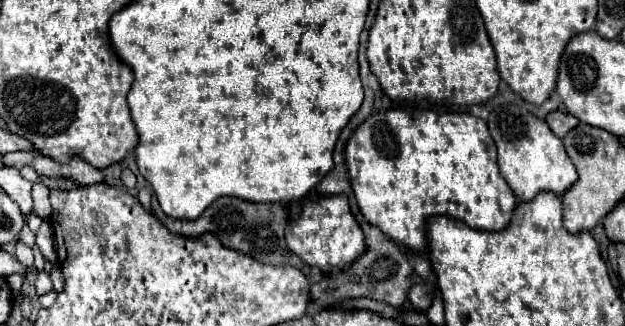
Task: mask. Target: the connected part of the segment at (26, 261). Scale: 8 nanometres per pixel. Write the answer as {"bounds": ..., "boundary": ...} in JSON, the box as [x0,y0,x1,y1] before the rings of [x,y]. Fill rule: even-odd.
{"bounds":[17,241,33,267],"boundary":[[[21,241],[17,243],[17,259],[19,259],[25,267],[31,267],[31,265],[33,265],[33,251],[31,251],[27,245],[23,245]]]}

